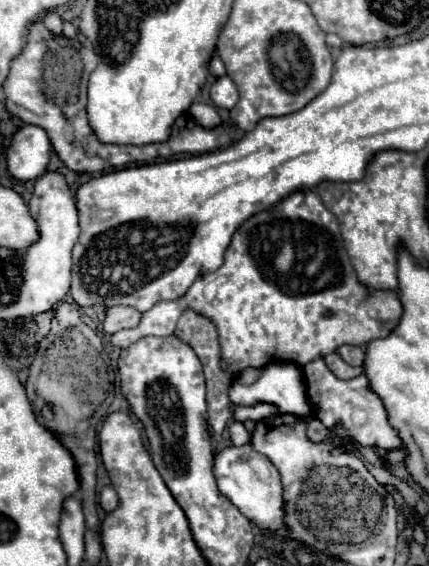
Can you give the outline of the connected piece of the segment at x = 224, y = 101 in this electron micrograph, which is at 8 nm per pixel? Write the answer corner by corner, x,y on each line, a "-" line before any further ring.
221,76
209,90
211,94
211,100
215,102
217,108
227,108
231,110
237,100
239,100
239,92
237,92
237,86
235,82
229,78
229,76

